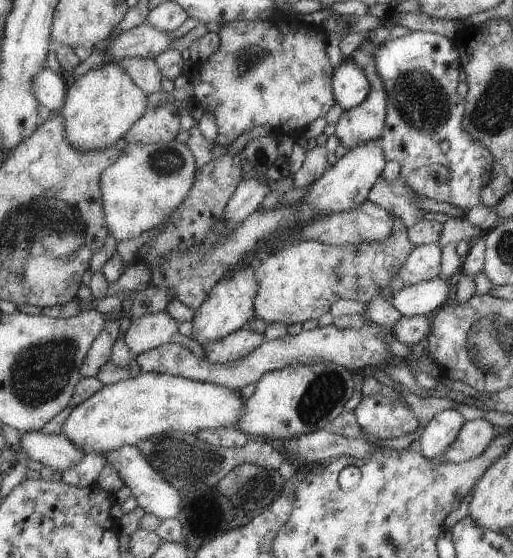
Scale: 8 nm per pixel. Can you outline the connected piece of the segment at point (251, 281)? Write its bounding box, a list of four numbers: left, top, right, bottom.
[190,264,258,346]

